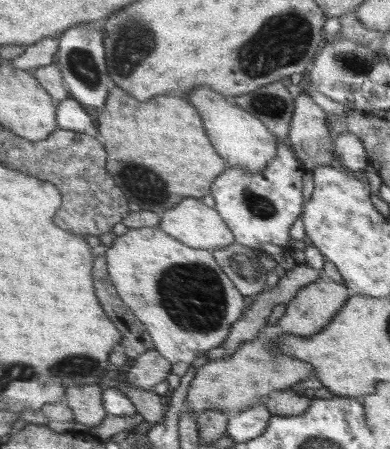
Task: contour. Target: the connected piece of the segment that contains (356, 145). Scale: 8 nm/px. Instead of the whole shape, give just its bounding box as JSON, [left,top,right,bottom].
[336,133,368,178]

